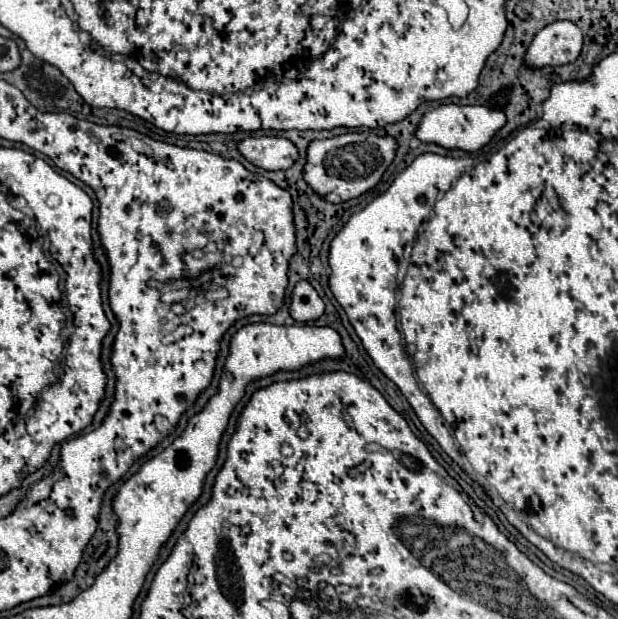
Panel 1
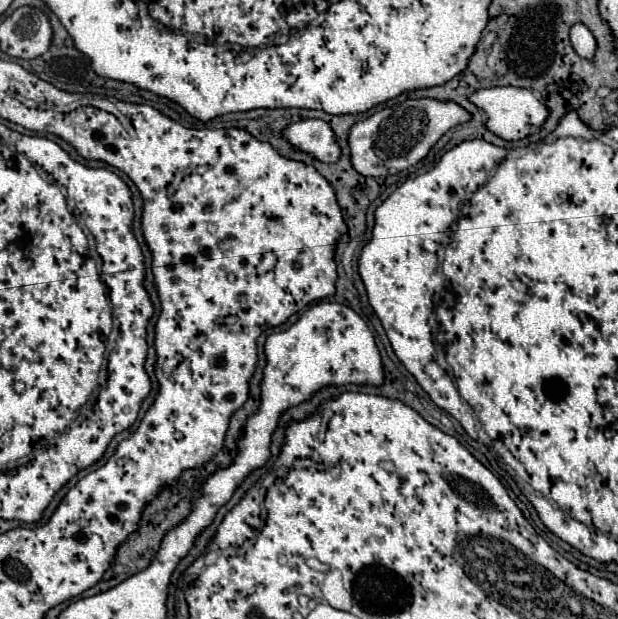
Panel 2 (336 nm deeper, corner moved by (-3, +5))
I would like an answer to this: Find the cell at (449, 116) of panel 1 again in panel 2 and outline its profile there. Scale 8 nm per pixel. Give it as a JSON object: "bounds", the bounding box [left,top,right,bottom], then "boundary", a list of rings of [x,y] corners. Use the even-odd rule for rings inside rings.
{"bounds":[471,86,549,140],"boundary":[[[503,86],[503,88],[477,90],[471,96],[471,102],[489,114],[487,128],[505,140],[521,140],[527,138],[529,134],[539,132],[541,124],[545,124],[545,116],[549,116],[549,108],[545,108],[545,104],[541,104],[541,98],[537,98],[527,88]]]}

